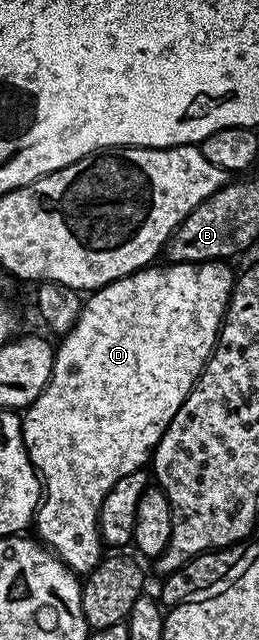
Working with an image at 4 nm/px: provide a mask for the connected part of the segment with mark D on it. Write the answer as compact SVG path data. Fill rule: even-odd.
M204 260L202 264L174 264L169 262L164 266L166 268L157 268L158 266L141 268L129 276L105 284L96 292L88 293L84 297L81 313L75 322L75 326L71 326L71 330L60 337L61 345L59 343L56 345L53 353L53 373L43 390L43 394L39 394L39 398L35 398L32 406L24 409L23 412L21 422L23 442L29 455L29 461L36 468L43 485L43 503L38 507L35 517L36 539L44 544L57 559L62 560L67 567L78 574L88 574L101 563L103 541L97 523L103 502L119 478L144 469L150 463L153 450L163 438L171 418L175 418L179 406L183 406L183 402L189 397L189 391L193 389L197 379L201 377L205 363L209 361L209 357L213 354L213 347L217 345L217 337L225 319L225 310L229 306L229 296L233 293L235 272L228 268L230 266L228 263L220 260Z

